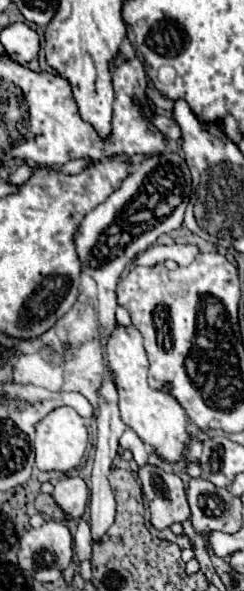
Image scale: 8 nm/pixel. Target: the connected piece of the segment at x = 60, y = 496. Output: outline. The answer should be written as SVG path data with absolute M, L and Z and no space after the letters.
M67 476L55 484L53 498L71 520L77 520L85 512L89 490L79 476Z

